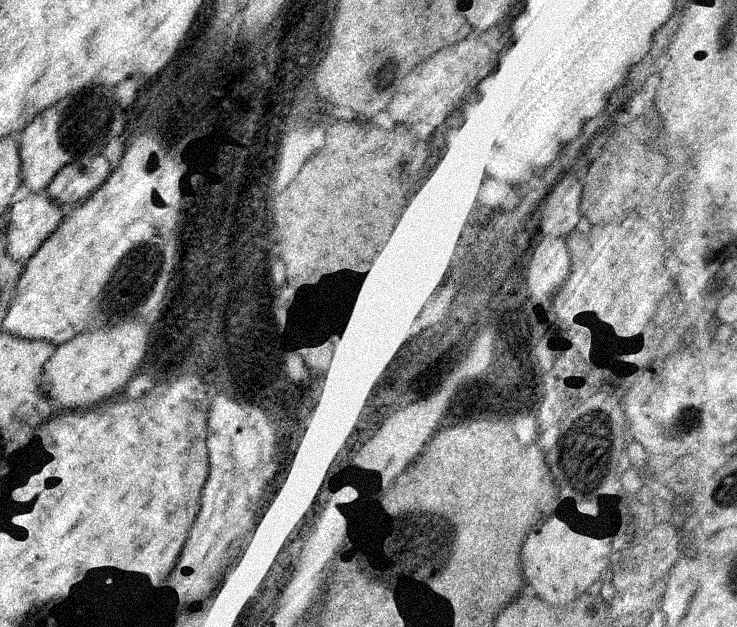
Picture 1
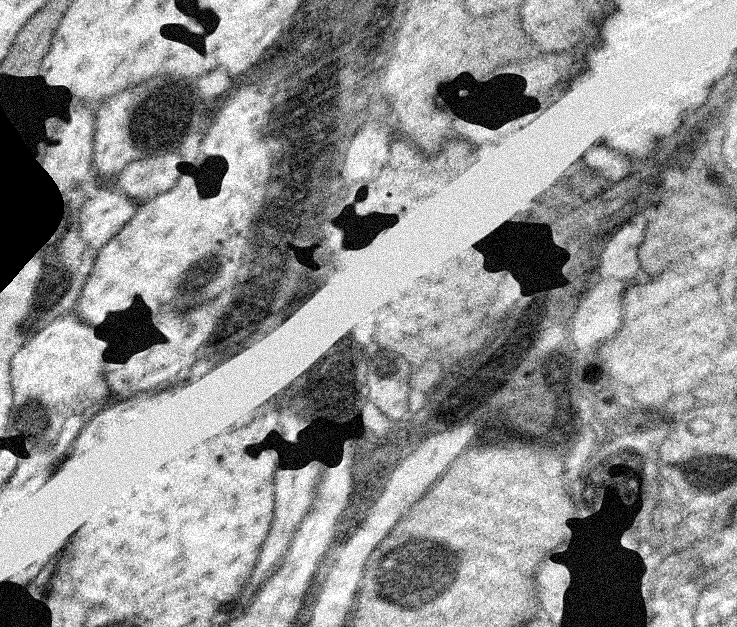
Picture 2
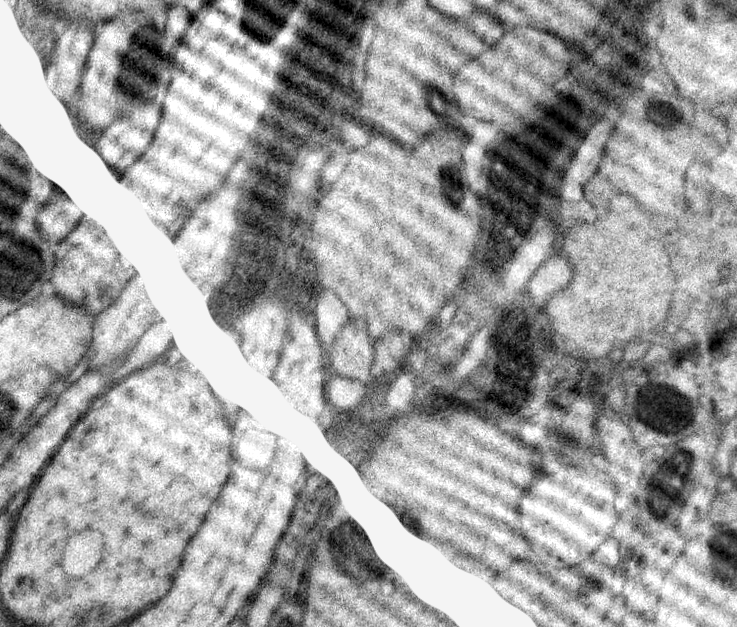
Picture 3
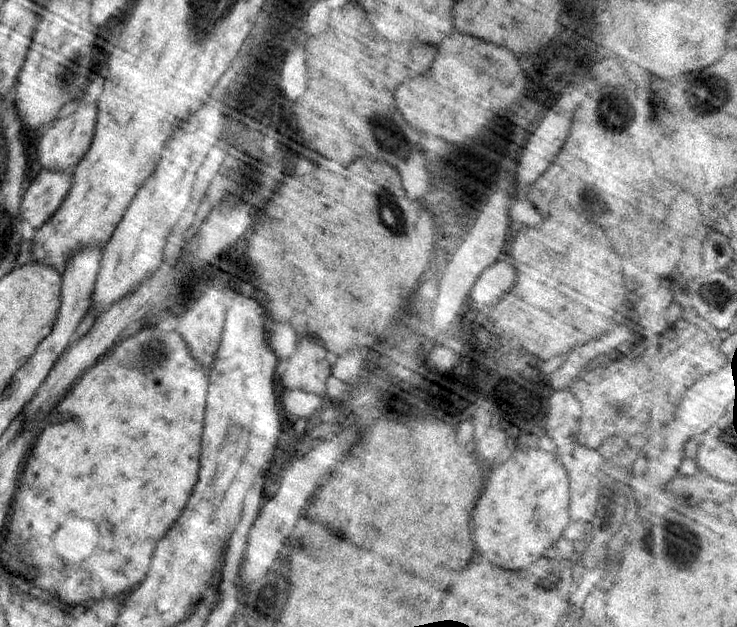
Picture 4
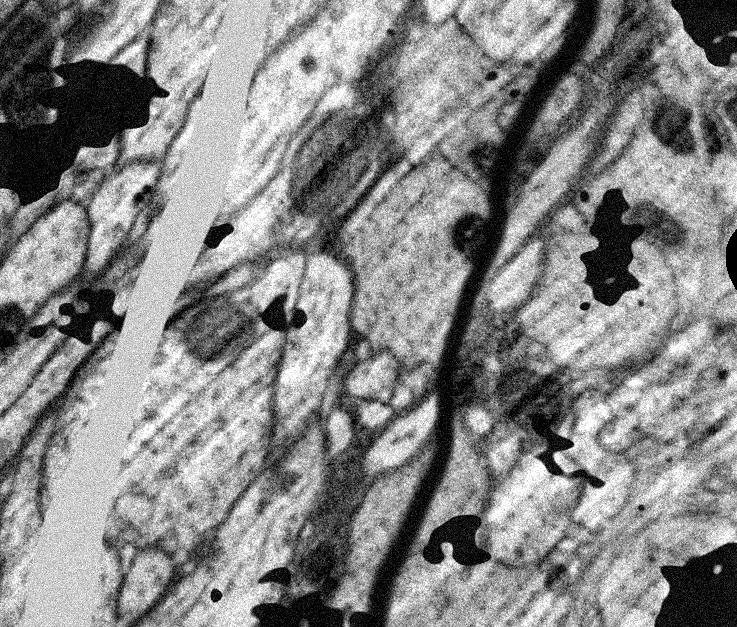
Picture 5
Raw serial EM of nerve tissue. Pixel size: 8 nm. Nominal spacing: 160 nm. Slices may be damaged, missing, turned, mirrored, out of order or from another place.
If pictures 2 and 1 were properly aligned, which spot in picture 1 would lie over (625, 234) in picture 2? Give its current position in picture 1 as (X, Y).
(564, 185)

